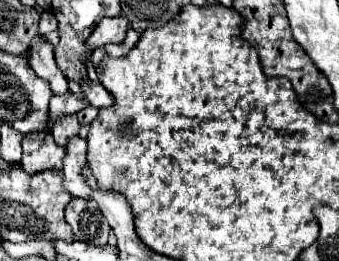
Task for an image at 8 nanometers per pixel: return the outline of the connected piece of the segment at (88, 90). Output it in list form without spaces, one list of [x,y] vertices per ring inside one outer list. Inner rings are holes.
[[[84,81],[84,83],[82,83],[82,91],[84,91],[88,103],[94,105],[94,107],[98,107],[98,109],[112,105],[112,95],[110,95],[110,93],[100,85],[100,83]]]

